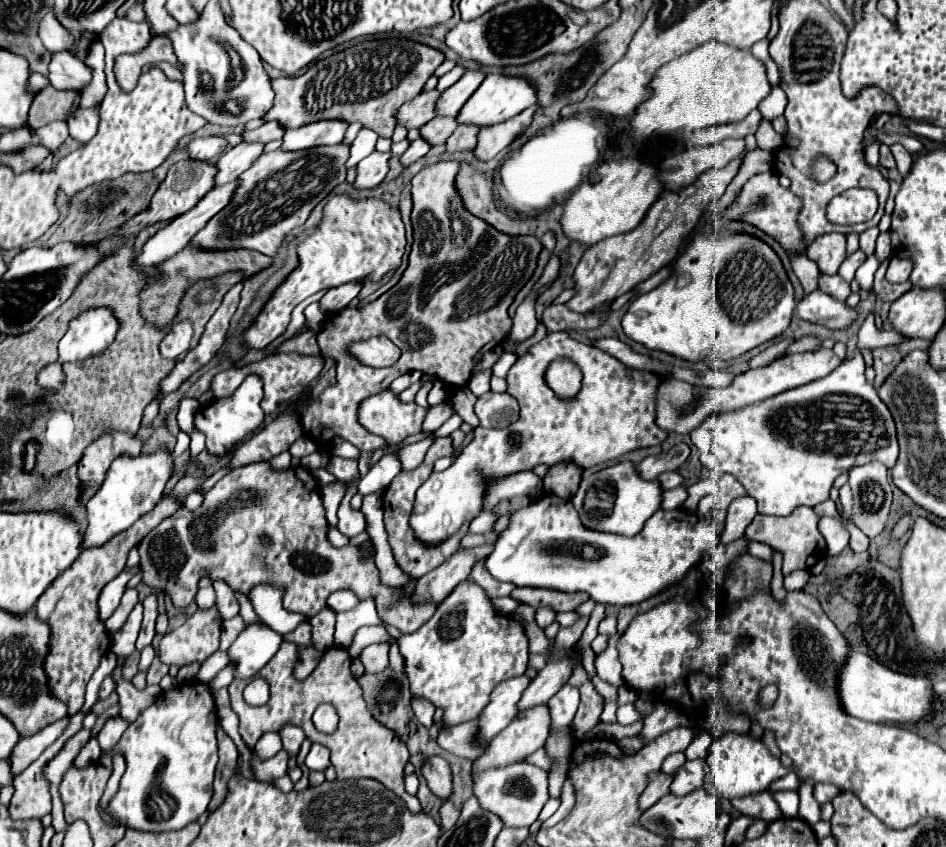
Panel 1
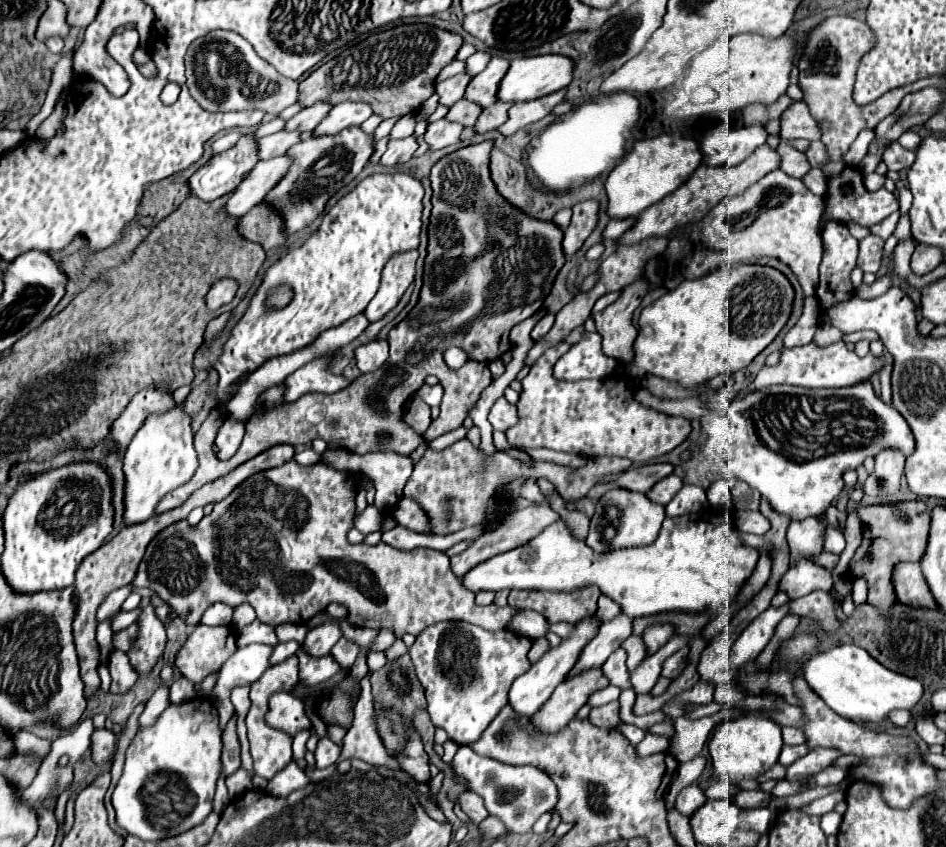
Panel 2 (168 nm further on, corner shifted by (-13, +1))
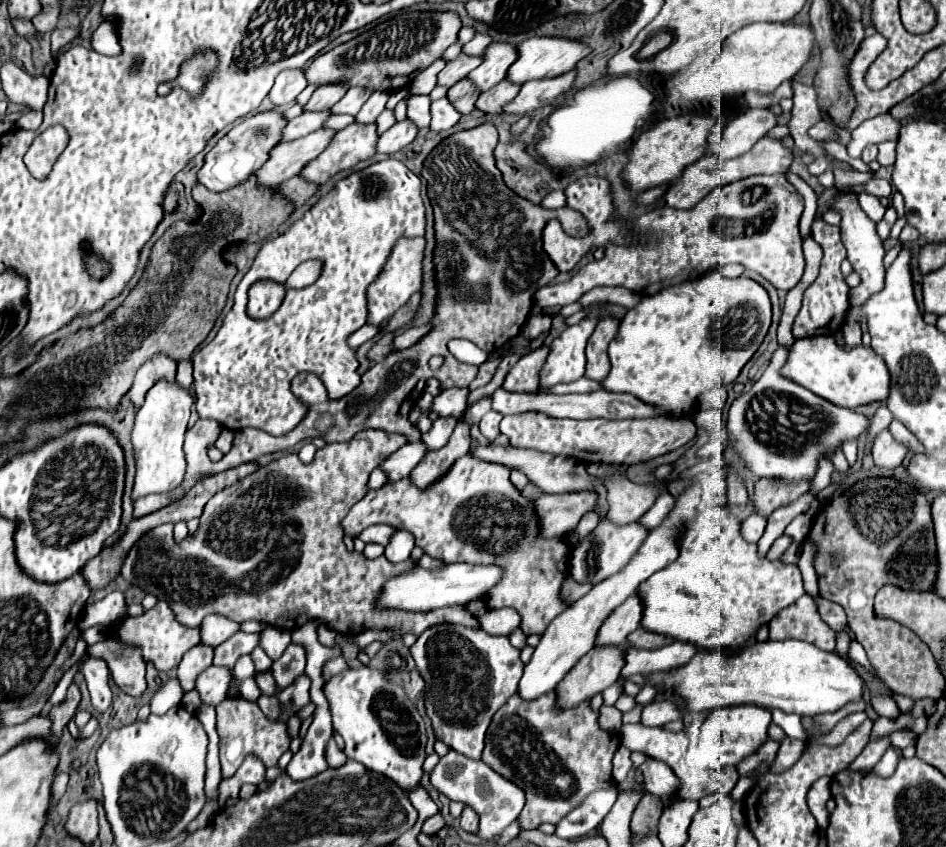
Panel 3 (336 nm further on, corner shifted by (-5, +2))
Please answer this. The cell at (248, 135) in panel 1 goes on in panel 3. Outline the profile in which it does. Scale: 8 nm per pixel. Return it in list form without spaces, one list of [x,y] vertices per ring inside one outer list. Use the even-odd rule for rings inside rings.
[[[324,85],[314,91],[310,101],[304,105],[304,111],[322,111],[322,109],[332,109],[336,101],[348,91],[346,85]]]

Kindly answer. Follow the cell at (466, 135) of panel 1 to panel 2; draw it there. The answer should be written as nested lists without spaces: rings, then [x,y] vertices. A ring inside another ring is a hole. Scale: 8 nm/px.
[[[494,102],[494,106],[488,106],[482,110],[478,122],[476,122],[476,132],[488,132],[488,130],[496,130],[498,126],[502,126],[506,122],[506,112],[512,106],[512,102]]]

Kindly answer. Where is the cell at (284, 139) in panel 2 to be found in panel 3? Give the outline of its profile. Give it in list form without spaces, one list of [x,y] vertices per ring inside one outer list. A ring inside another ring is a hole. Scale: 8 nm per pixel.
[[[304,111],[300,117],[296,117],[296,119],[292,119],[292,121],[286,123],[286,129],[282,129],[282,141],[280,143],[304,137],[304,135],[320,129],[322,123],[328,117],[330,117],[330,111],[322,111],[322,113],[306,113]]]

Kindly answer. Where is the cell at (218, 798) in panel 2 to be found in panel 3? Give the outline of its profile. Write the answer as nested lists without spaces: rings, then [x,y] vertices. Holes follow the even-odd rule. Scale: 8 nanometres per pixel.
[[[210,665],[208,669],[204,669],[196,679],[196,689],[200,693],[202,703],[214,707],[220,705],[230,689],[230,679],[232,679],[232,671],[226,667]]]

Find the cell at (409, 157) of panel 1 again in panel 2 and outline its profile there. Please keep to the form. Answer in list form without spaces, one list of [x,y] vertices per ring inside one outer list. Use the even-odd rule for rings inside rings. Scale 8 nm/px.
[[[440,118],[436,122],[432,122],[424,134],[426,142],[430,144],[430,150],[440,150],[444,146],[452,144],[452,136],[460,136],[460,132],[464,130],[462,124],[458,122],[450,122],[446,118]]]

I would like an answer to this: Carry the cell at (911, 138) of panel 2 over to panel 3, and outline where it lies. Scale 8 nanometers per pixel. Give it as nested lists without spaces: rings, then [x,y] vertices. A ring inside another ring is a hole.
[[[878,115],[874,119],[866,119],[858,129],[852,131],[850,143],[846,145],[850,157],[860,157],[862,149],[870,143],[882,143],[882,141],[898,141],[900,123],[892,121],[892,115]]]

